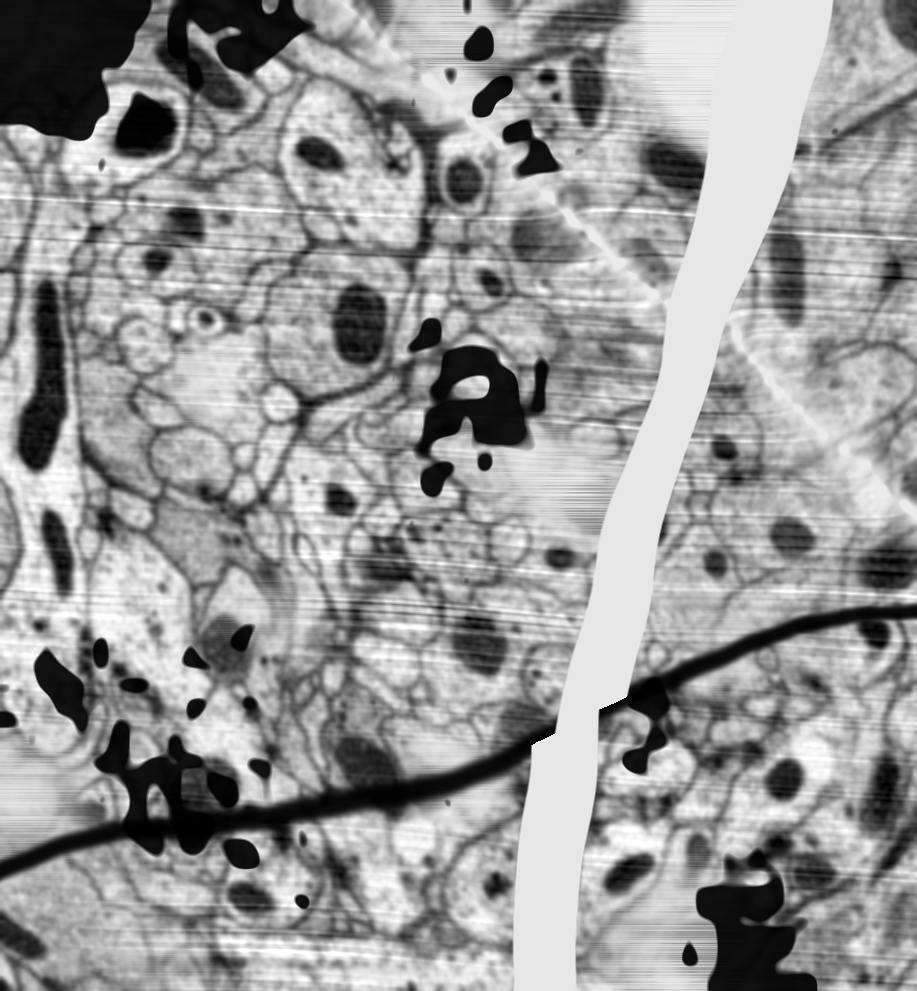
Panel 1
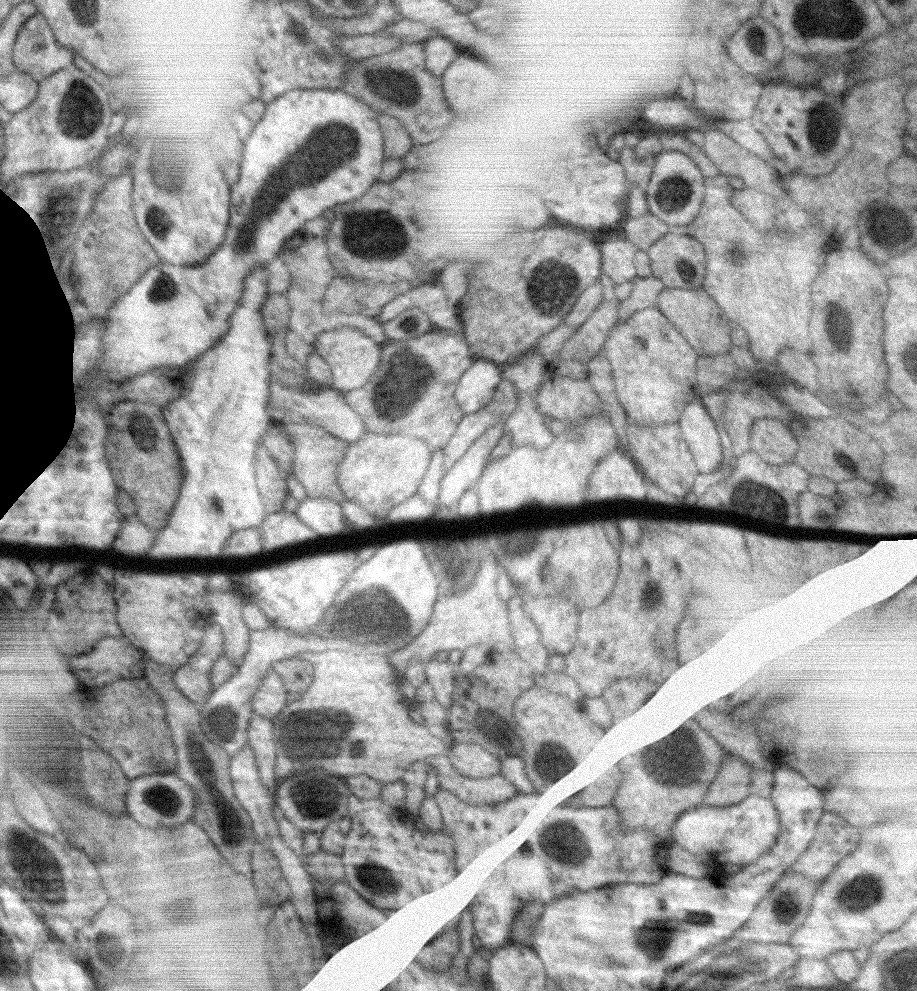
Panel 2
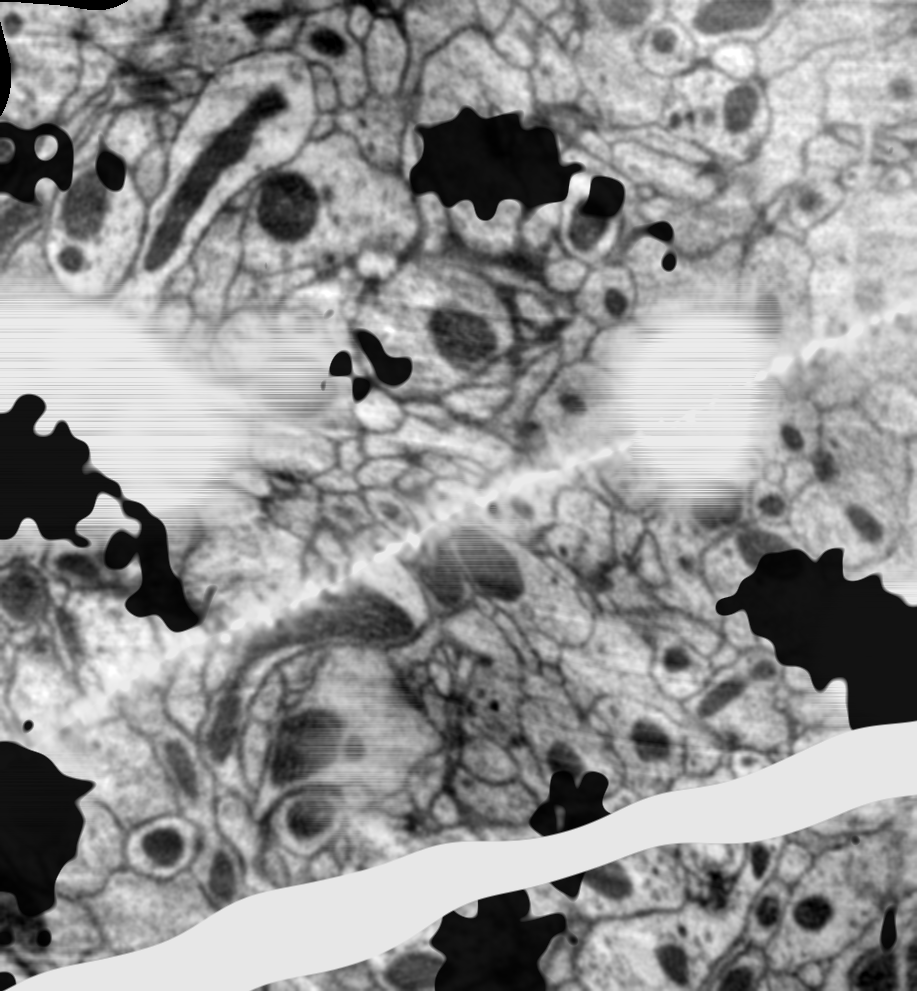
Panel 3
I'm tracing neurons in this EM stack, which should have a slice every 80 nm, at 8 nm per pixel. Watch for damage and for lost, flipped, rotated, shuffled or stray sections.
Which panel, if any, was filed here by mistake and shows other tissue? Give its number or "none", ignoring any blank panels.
none

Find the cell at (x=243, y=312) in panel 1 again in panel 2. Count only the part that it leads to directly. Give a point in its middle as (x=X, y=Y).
(x=455, y=273)

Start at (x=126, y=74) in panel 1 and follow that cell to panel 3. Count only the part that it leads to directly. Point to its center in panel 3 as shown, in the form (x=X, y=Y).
(x=325, y=37)

